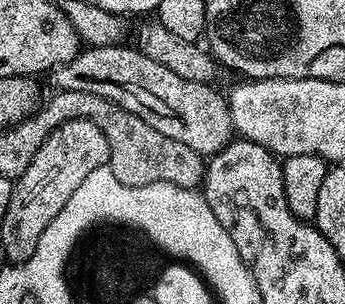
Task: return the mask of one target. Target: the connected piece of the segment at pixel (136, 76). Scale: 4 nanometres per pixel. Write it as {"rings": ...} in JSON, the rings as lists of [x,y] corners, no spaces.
{"rings":[[[125,44],[88,47],[75,59],[49,74],[54,89],[95,93],[147,121],[155,131],[191,147],[202,158],[211,158],[234,139],[229,101],[212,84],[188,81],[167,66]]]}

